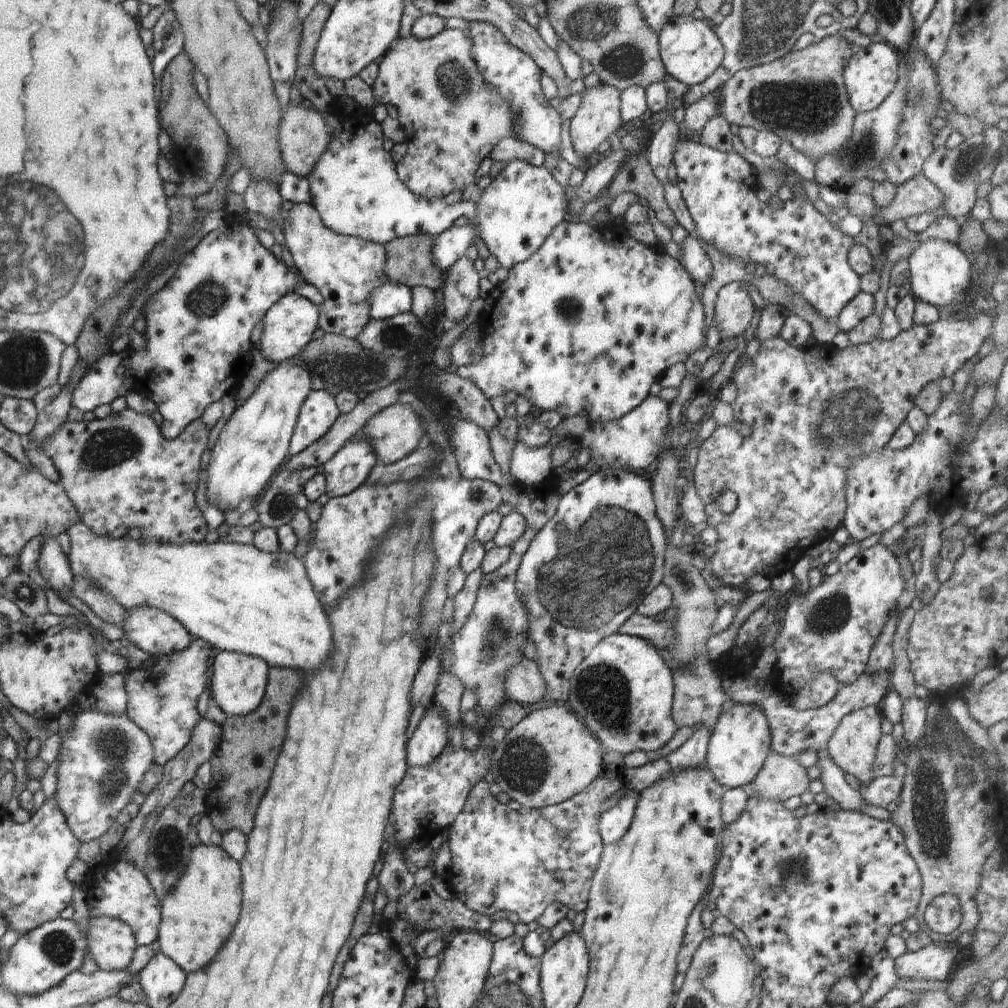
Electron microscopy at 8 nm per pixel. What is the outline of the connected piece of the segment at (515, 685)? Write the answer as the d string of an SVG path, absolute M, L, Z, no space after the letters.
M523 658L505 674L505 698L522 705L541 702L545 680L532 659Z

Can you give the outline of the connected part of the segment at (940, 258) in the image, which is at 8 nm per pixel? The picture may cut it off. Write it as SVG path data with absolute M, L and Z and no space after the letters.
M930 239L918 243L908 258L911 292L916 299L940 309L952 303L964 304L971 284L972 265L958 244Z

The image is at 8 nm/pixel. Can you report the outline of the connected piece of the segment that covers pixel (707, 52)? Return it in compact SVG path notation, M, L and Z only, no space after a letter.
M672 15L665 27L658 33L660 56L667 74L678 82L692 85L704 82L712 73L718 70L725 52L718 36L705 20L699 20L691 15Z

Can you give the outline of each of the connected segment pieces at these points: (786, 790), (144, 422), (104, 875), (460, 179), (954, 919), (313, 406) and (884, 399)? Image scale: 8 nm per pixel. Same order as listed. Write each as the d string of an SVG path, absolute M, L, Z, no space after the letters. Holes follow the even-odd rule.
M770 748L760 772L758 772L747 790L749 796L759 795L762 799L770 798L784 802L791 796L800 796L807 792L810 782L806 769L794 757L778 754Z
M126 407L119 413L111 412L107 417L103 419L94 419L92 421L66 421L49 439L44 442L42 450L48 458L54 461L55 467L58 469L61 479L60 483L63 484L65 491L70 496L70 500L77 507L77 511L81 513L81 521L93 529L98 536L106 536L109 532L116 530L118 526L129 526L134 528L140 526L142 528L141 534L142 541L166 541L167 543L184 544L189 542L204 541L207 534L206 521L198 509L196 502L194 501L194 494L198 488L198 474L200 474L201 463L204 458L202 452L206 450L208 444L210 428L201 422L200 419L192 421L180 434L173 439L166 438L160 430L160 427L156 425L153 417L145 413L138 413L134 409Z
M113 850L103 855L102 860L89 869L90 886L86 887L89 918L105 917L123 919L132 925L137 944L150 946L158 936L161 921L161 902L156 896L149 879L132 861L123 858L121 851Z
M445 28L442 32L439 32L437 35L427 39L419 39L415 36L408 35L406 37L399 37L395 42L395 45L386 51L384 56L380 59L378 65L378 72L376 80L371 84L373 102L374 104L380 103L381 105L391 104L396 107L397 112L399 113L398 120L403 127L412 128L412 137L406 143L407 151L402 160L398 163L395 163L397 170L398 178L408 187L410 192L413 192L419 197L433 198L438 197L442 198L454 190L463 191L468 184L476 182L475 172L478 170L480 163L488 156L496 143L504 138L509 136L514 136L515 131L513 130L513 120L515 119L515 113L511 109L509 103L505 100L502 100L501 94L498 94L498 91L494 86L490 86L479 73L476 61L474 60L472 54L473 44L470 40L470 37L467 35L467 30L460 30L458 28L450 29Z
M946 893L934 897L924 913L927 927L941 935L956 930L962 920L962 910L956 895Z
M312 389L302 403L291 436L288 458L300 454L302 450L321 439L331 429L340 413L335 397L325 390Z
M994 313L988 315L976 315L971 319L957 321L956 319L938 319L929 325L912 325L908 330L900 331L898 336L892 340L876 338L871 342L864 343L864 346L852 346L842 351L837 351L834 344L816 344L804 348L795 347L786 342L782 337L774 337L761 342L759 351L756 356L749 359L743 356L732 375L732 381L737 388L737 396L731 404L734 412L734 418L728 426L722 426L720 423L712 432L711 436L699 444L697 462L693 470L689 470L690 478L693 480L696 492L704 503L707 524L712 526L718 532L718 541L716 542L716 553L708 559L708 567L718 576L723 585L738 586L747 582L749 576L764 575L772 579L780 576L784 572L790 572L794 563L802 556L806 555L806 550L819 540L830 539L832 533L838 526L843 524L845 510L847 509L847 500L845 497L845 488L847 486L847 470L849 462L864 453L876 451L886 446L892 438L896 429L905 421L910 409L915 406L913 399L922 390L922 387L944 377L954 375L957 370L972 356L978 354L980 346L990 336L991 324ZM727 488L735 492L738 497L736 509L725 514L719 510L715 496L719 489Z

